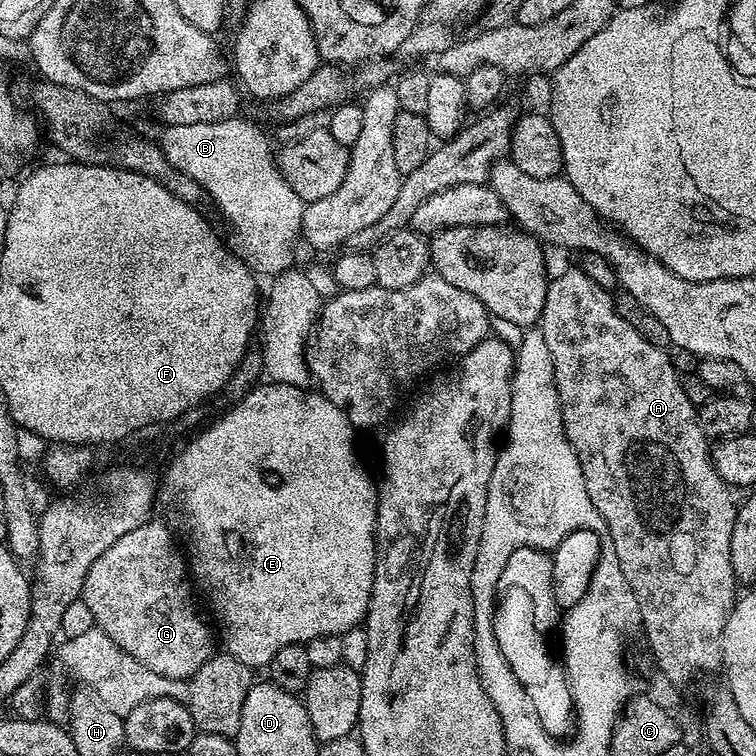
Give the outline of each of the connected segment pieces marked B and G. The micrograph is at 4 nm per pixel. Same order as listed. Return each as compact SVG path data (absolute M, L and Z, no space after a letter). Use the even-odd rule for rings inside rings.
M240 119L167 126L158 143L170 166L198 182L205 197L216 203L232 227L230 244L236 255L253 273L275 278L293 267L292 255L296 240L298 244L302 236L300 222L305 203L282 178L267 134L252 121Z
M145 522L122 534L114 546L92 563L92 569L84 579L82 598L86 606L90 606L90 614L94 614L95 627L101 628L126 654L130 654L130 658L138 658L138 662L142 662L146 670L154 670L154 674L191 681L196 671L214 655L214 632L209 621L204 621L196 609L196 600L192 597L194 584L173 529L167 523L152 523Z

